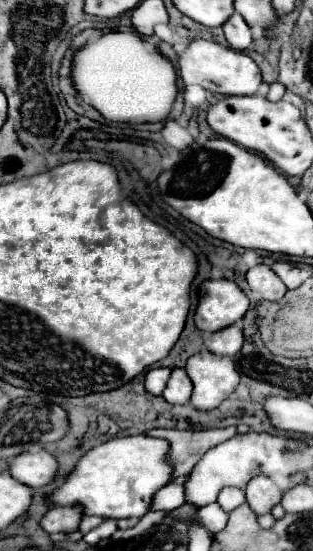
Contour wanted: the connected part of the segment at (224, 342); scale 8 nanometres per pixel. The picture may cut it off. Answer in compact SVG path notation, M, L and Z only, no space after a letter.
M229 326L225 330L205 336L205 348L217 356L235 356L243 346L243 334L239 326Z

